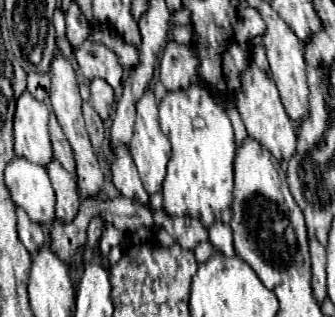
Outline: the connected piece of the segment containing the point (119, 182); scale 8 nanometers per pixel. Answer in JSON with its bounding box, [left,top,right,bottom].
[110,147,148,205]

